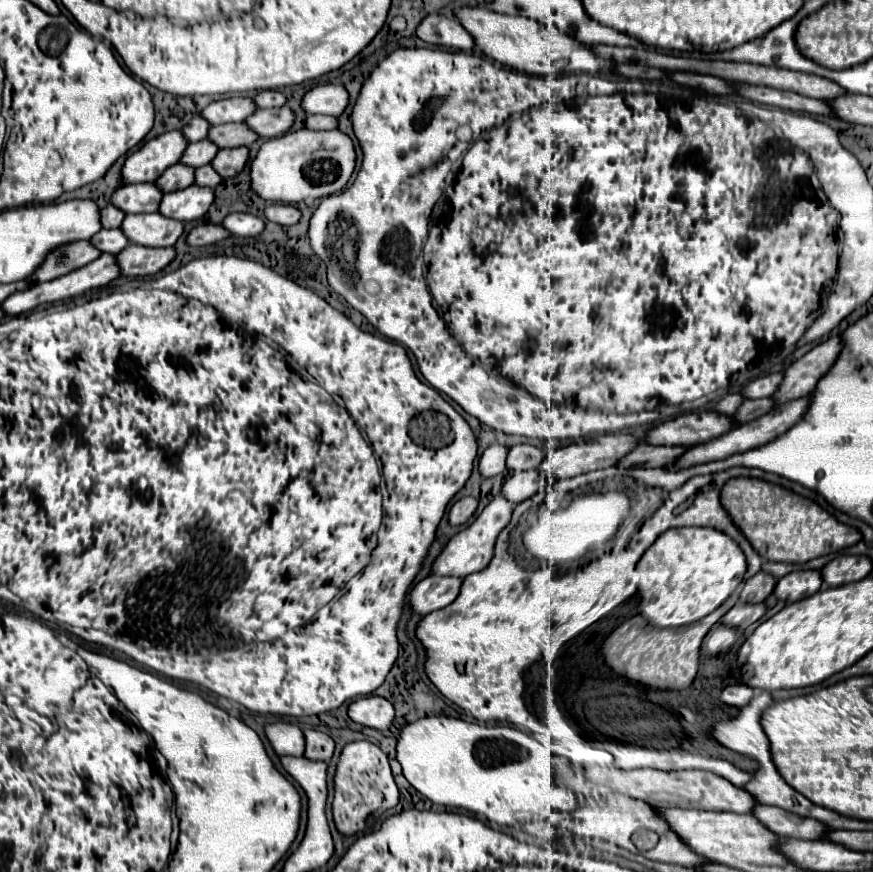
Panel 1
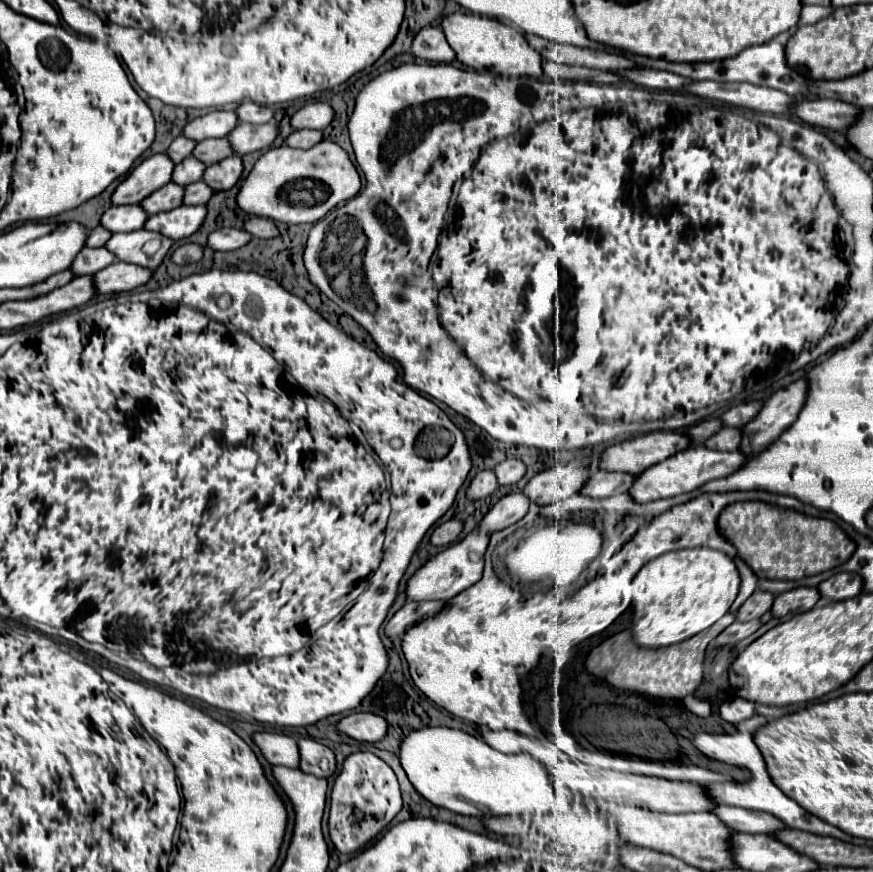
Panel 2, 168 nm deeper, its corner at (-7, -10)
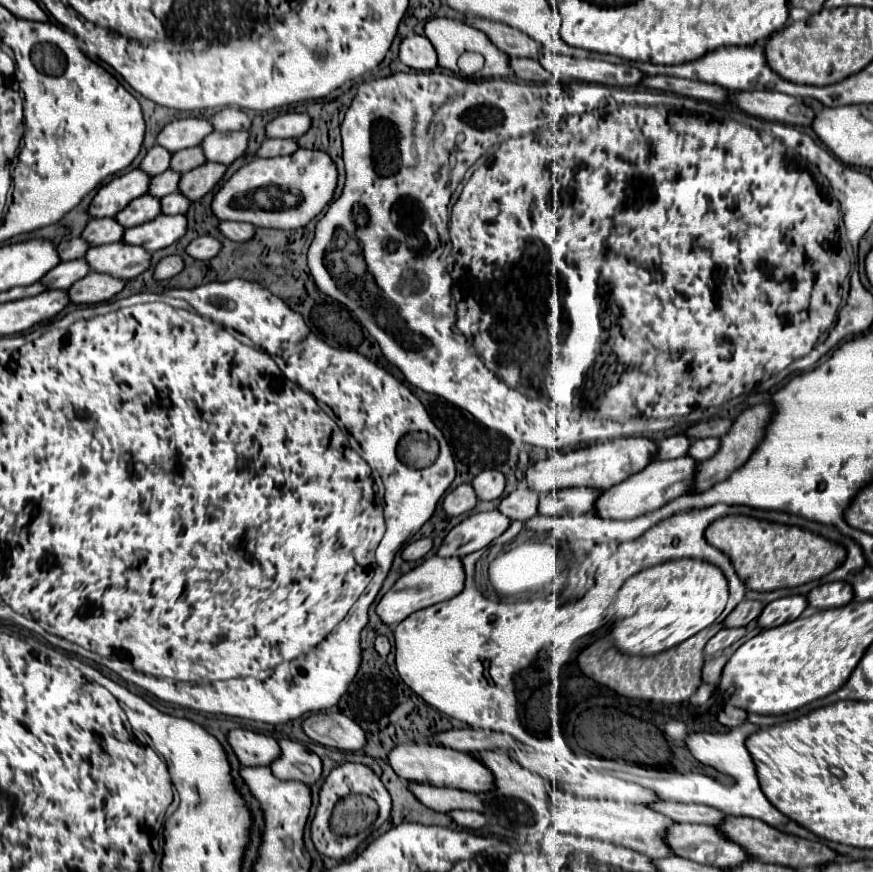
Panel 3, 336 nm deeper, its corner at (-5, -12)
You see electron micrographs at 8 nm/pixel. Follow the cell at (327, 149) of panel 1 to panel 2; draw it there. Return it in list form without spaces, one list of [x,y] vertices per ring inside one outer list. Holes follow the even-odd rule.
[[[323,140],[309,150],[281,146],[265,152],[255,162],[249,176],[243,178],[237,194],[237,206],[245,214],[255,214],[273,222],[313,224],[339,204],[353,198],[359,188],[361,178],[339,144]]]

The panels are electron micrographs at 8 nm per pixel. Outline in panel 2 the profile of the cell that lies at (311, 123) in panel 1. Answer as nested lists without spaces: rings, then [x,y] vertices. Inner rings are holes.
[[[297,130],[285,138],[285,146],[289,144],[291,148],[311,148],[321,140],[323,140],[321,130]]]

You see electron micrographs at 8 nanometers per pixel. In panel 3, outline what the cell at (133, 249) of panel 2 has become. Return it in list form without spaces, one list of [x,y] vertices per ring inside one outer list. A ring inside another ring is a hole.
[[[123,240],[91,246],[85,254],[85,260],[95,272],[107,272],[125,280],[143,274],[151,266],[151,254],[145,248],[131,246]]]

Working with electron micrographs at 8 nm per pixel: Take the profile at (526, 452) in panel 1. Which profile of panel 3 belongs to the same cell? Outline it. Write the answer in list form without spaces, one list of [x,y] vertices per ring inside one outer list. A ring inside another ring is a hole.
[[[483,470],[473,478],[473,488],[479,496],[479,500],[495,500],[503,494],[505,488],[505,476],[499,470]]]

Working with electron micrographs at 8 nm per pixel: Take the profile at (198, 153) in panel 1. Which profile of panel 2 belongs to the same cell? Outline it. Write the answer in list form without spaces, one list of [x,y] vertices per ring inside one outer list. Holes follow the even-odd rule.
[[[189,156],[189,158],[185,158],[181,164],[177,164],[173,168],[171,182],[177,182],[179,186],[187,186],[187,184],[193,184],[193,182],[201,180],[203,172],[205,172],[205,164],[201,164],[199,160]]]

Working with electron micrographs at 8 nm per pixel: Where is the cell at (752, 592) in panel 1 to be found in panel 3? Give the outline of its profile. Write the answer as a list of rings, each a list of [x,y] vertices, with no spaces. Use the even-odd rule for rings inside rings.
[[[743,600],[739,606],[725,618],[727,628],[737,628],[737,626],[747,626],[751,620],[755,620],[763,610],[763,602],[757,600]]]

